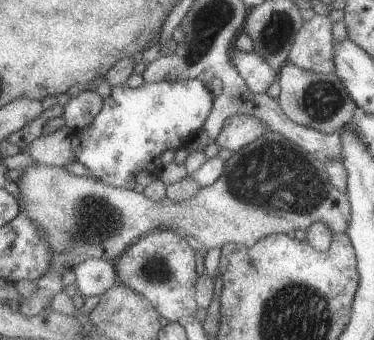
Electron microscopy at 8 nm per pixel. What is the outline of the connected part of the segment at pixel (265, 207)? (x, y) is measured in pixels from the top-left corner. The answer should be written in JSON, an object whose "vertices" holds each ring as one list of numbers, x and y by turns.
{"vertices":[[269,130,238,151,232,151,228,160,224,161,222,176,218,176,218,180,202,186,194,196,179,202,166,198,153,202,132,189,117,188,95,177,74,176,63,168,38,163,33,166,30,164,22,170,16,186,17,208,24,210,26,216,30,216,30,220,34,220,38,229,44,232,48,248,54,254,50,260,50,269,62,272,90,258,114,262,128,246,154,229,170,229,175,232,179,228,186,235,202,242,204,247,220,248,227,243,251,246,256,240,275,233,292,235,294,230,306,231,314,222,322,222,331,234,344,233,350,218,347,192,338,192,328,182,323,164,283,139,279,133]]}

